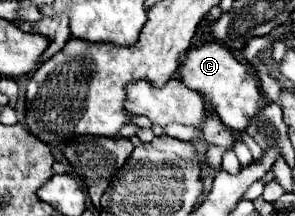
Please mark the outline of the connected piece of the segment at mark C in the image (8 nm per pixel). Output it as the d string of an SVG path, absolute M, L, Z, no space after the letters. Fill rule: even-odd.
M218 42L202 44L194 50L190 50L182 64L184 64L184 68L182 68L184 84L196 92L208 94L220 120L236 132L244 132L248 128L250 120L256 116L256 112L270 104L268 98L262 94L256 76L250 74L250 66L244 62L238 62L232 56L232 52Z

